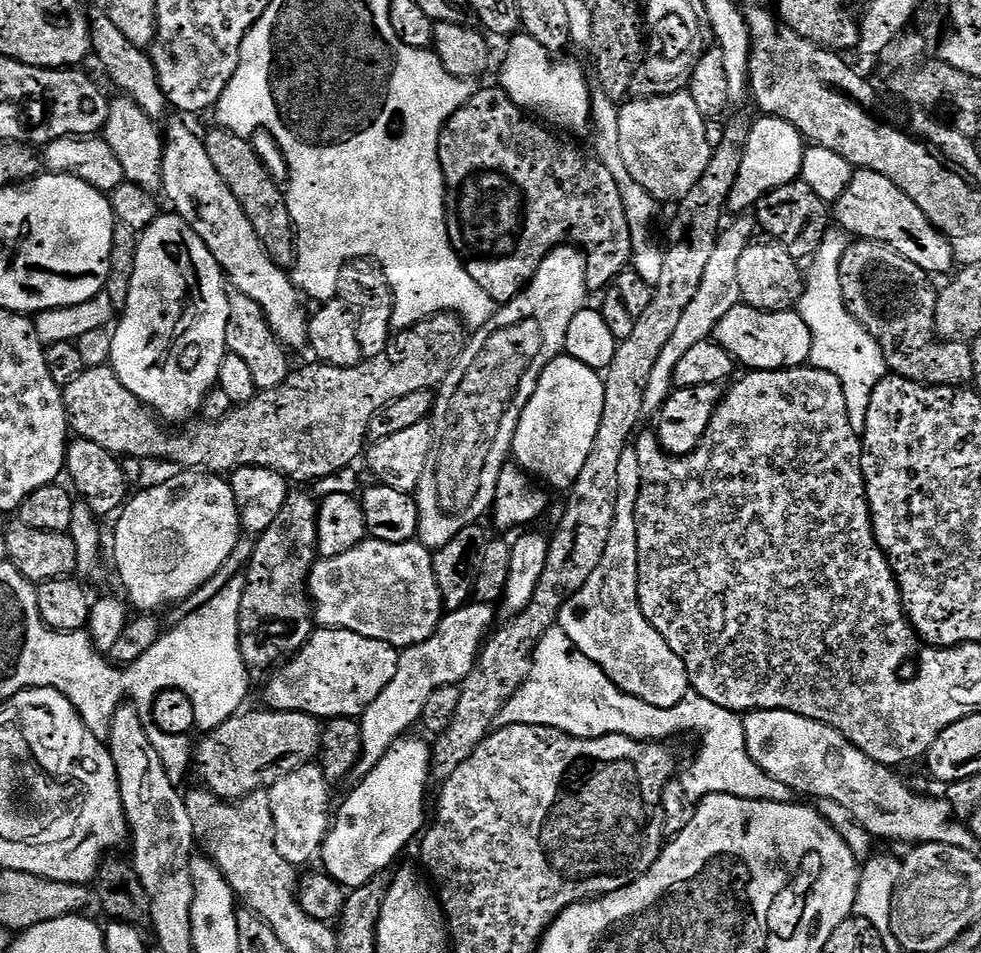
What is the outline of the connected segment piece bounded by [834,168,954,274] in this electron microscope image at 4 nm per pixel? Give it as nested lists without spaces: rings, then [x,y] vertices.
[[[865,168],[853,171],[850,186],[834,202],[834,220],[849,237],[873,240],[894,246],[898,254],[910,258],[914,266],[922,266],[929,274],[953,271],[954,255],[952,243],[910,202],[910,198],[890,178]]]

